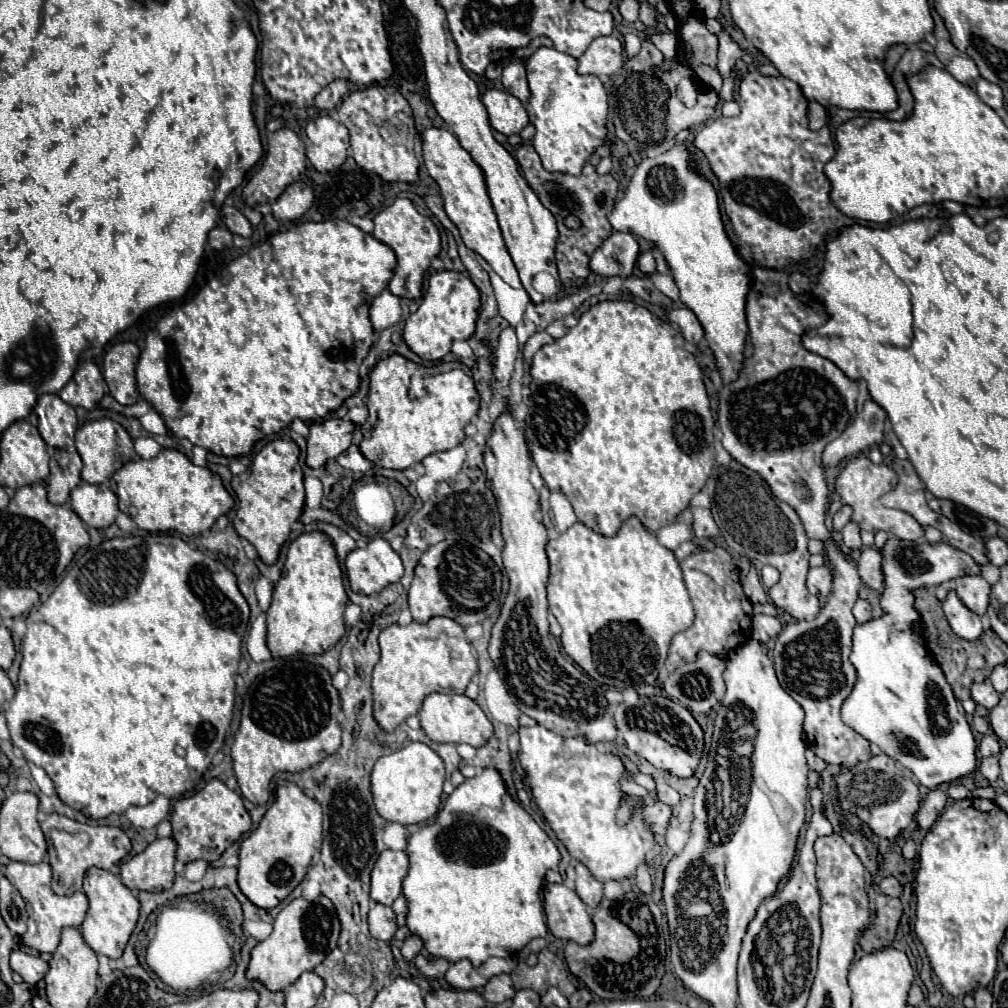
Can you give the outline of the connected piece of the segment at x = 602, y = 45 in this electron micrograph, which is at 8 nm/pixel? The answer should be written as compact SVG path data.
M615 36L595 38L579 58L579 74L617 74L623 66L623 44Z

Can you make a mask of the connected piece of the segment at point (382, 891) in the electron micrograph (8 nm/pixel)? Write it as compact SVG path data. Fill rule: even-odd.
M385 850L371 872L371 900L391 906L401 894L401 882L407 874L409 858L405 852Z

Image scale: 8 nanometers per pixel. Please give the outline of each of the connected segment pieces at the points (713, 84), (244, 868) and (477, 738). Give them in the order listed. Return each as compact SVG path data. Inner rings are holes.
M699 64L697 68L697 78L703 82L703 84L707 84L711 90L715 90L715 92L719 92L721 90L721 76L719 76L719 72L715 70L715 68L711 68L711 66L707 66L707 64Z
M279 780L275 800L267 808L255 832L241 842L237 884L241 892L259 908L275 908L283 902L307 874L307 868L321 848L321 806L303 794L295 782Z
M429 694L423 700L419 714L421 728L433 742L449 742L449 744L469 744L469 746L483 746L493 736L493 724L483 714L479 704L463 694Z

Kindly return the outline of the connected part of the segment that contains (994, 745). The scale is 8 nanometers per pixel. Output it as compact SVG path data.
M985 734L981 744L979 744L979 754L981 756L997 756L999 754L999 740L993 734Z

